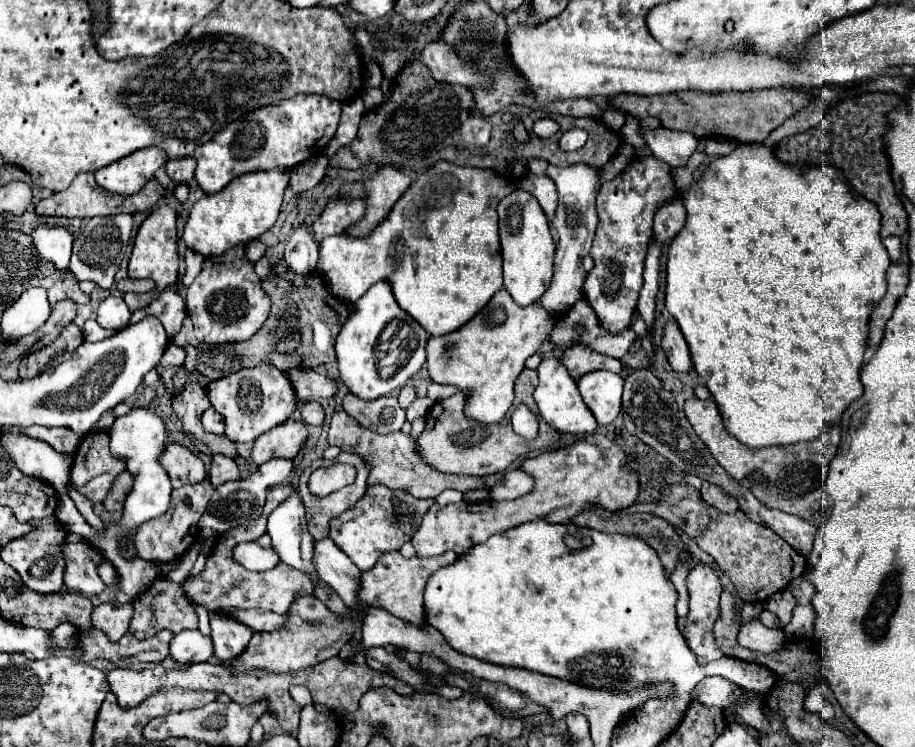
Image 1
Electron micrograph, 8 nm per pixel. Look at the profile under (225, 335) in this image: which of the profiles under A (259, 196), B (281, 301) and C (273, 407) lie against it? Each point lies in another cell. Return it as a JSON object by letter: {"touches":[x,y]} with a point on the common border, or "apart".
{"A":{"touches":[227,250]},"B":{"touches":[238,341]},"C":"apart"}

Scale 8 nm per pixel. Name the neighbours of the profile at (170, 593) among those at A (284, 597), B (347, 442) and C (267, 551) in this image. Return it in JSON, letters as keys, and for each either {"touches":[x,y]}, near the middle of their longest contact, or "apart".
{"A":{"touches":[186,594]},"B":"apart","C":"apart"}

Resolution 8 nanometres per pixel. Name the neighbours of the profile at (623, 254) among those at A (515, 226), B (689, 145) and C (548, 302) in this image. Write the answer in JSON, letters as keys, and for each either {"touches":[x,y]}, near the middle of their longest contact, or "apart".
{"A":"apart","B":{"touches":[663,161]},"C":{"touches":[597,217]}}

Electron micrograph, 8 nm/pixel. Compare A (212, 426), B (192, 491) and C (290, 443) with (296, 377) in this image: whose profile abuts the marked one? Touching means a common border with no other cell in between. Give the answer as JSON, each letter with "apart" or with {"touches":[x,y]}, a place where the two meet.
{"A":"apart","B":"apart","C":"apart"}

